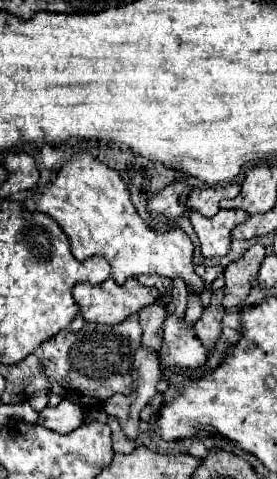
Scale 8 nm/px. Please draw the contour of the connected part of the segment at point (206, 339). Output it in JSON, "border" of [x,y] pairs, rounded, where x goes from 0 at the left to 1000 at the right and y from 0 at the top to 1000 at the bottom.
{"border":[[[776,608],[769,612],[769,624],[762,624],[762,637],[733,649],[726,666],[704,674],[704,695],[718,704],[718,712],[740,720],[747,733],[769,733],[791,704],[798,704],[798,666],[812,658],[812,645],[798,637],[798,624],[805,624],[805,608]]]}

